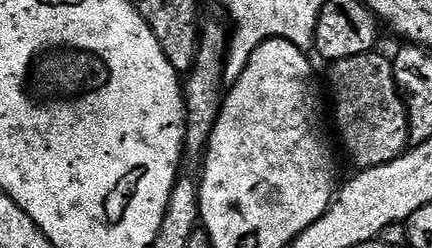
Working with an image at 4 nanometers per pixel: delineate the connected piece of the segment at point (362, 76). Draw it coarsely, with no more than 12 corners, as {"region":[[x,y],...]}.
{"region":[[381,51],[328,66],[358,170],[410,148],[405,98]]}

